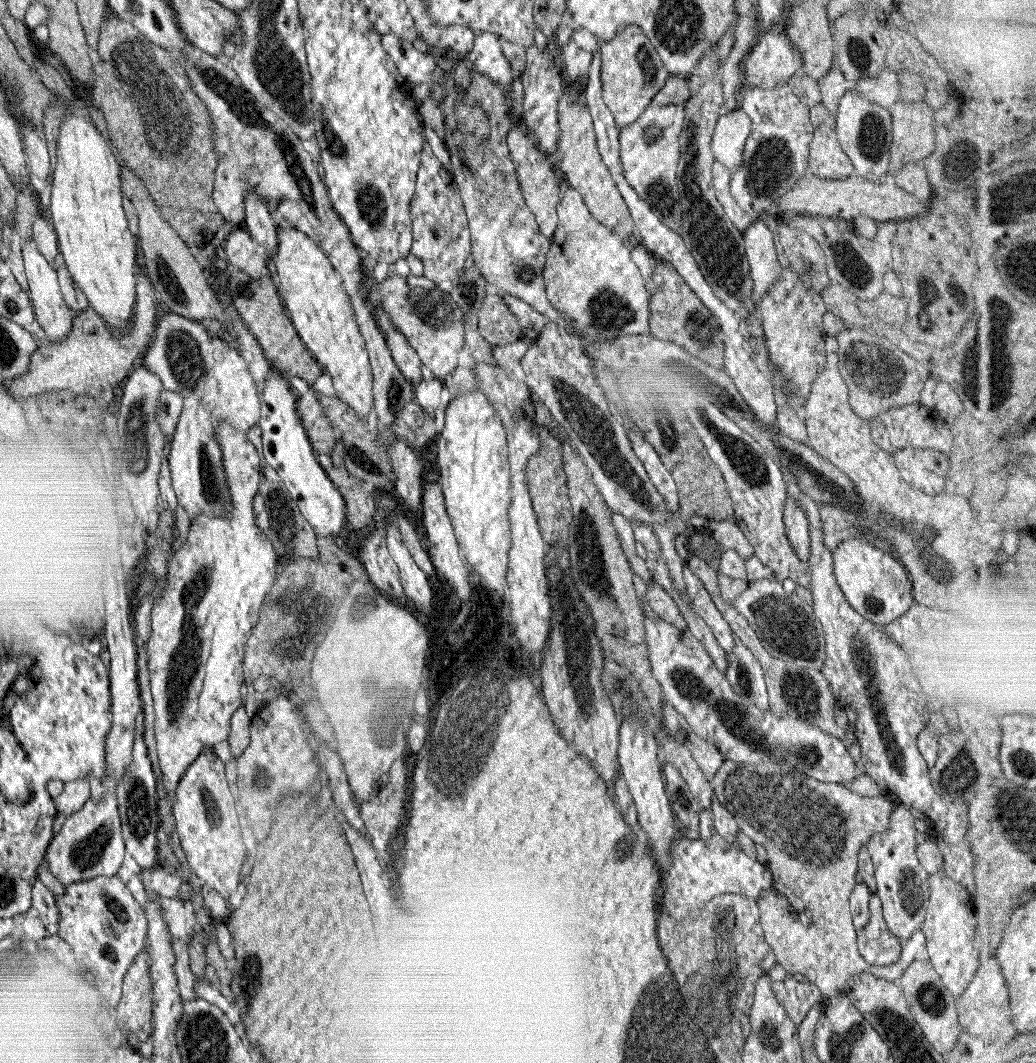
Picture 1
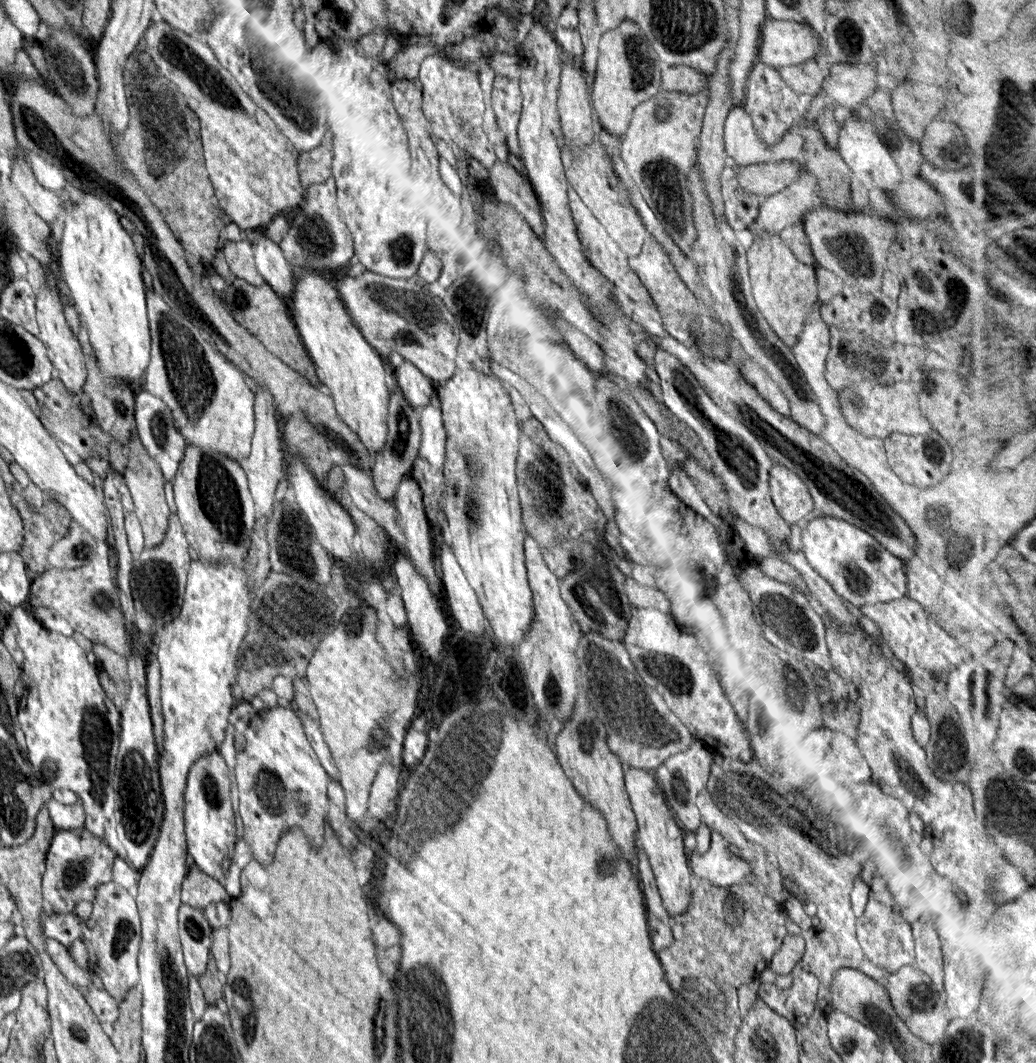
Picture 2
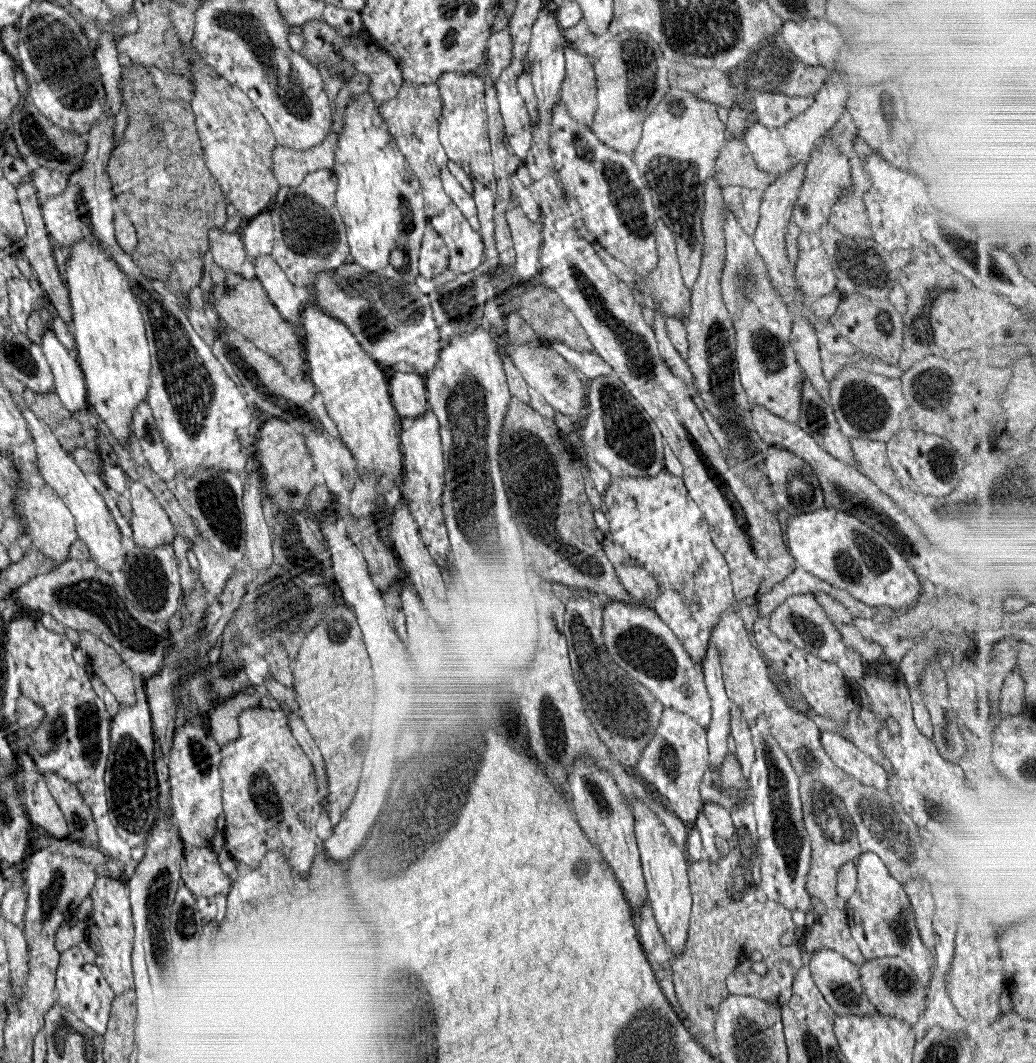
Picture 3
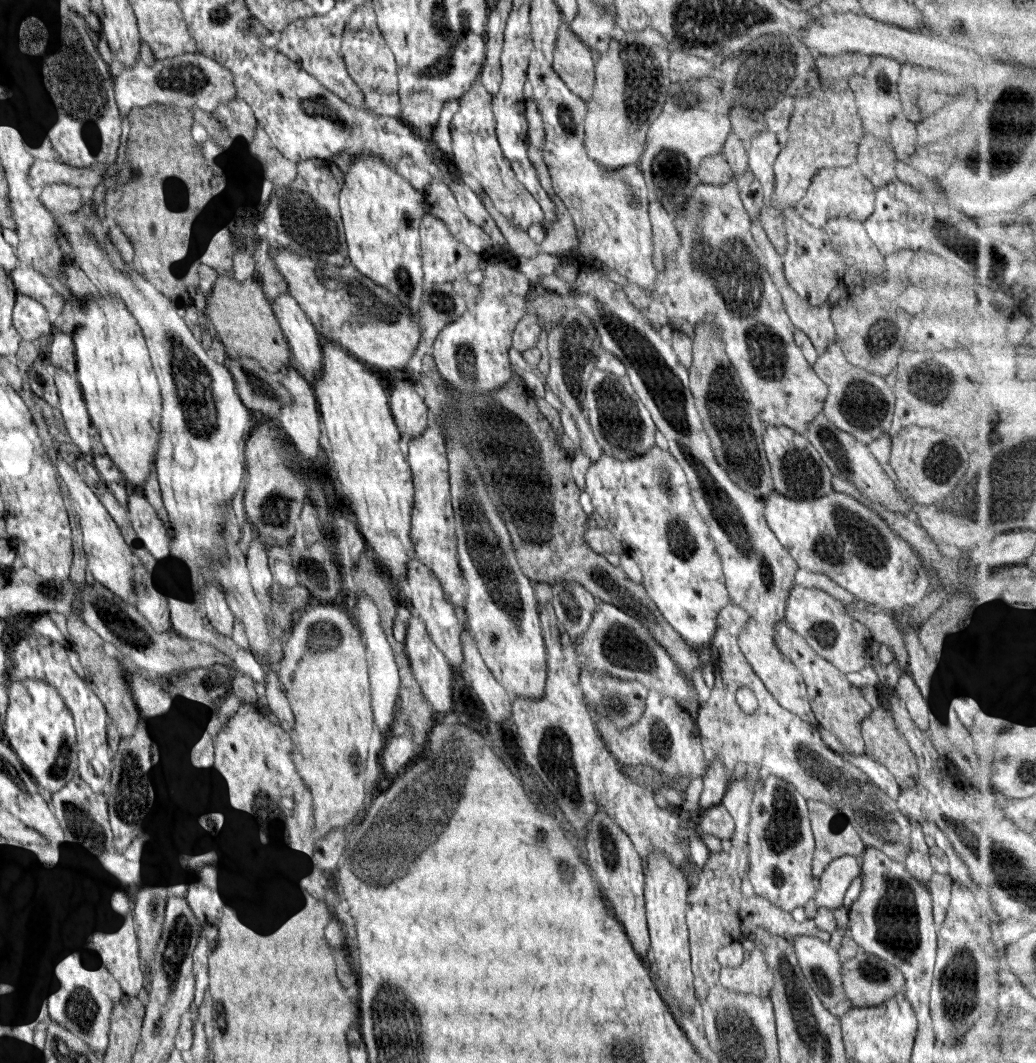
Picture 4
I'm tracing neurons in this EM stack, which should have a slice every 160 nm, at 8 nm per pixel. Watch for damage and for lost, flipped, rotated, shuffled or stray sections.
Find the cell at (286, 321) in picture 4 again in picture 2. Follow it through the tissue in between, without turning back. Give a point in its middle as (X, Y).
(268, 257)

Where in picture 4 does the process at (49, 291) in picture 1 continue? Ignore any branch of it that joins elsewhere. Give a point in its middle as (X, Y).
(78, 422)

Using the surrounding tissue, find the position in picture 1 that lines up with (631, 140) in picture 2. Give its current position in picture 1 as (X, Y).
(636, 147)

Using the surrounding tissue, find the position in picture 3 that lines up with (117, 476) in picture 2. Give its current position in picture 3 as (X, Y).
(112, 469)

